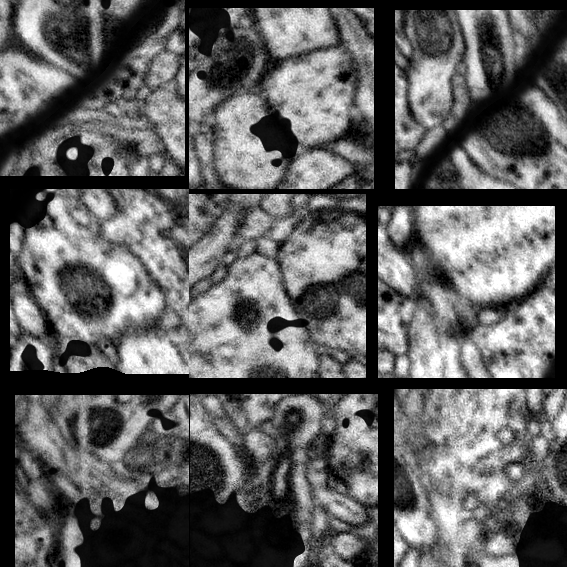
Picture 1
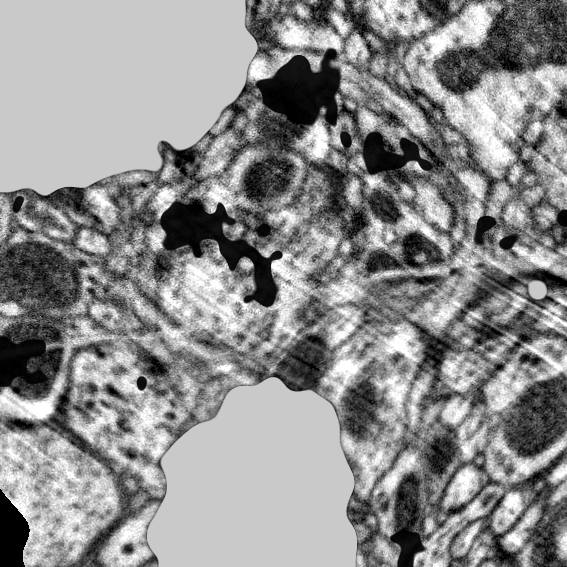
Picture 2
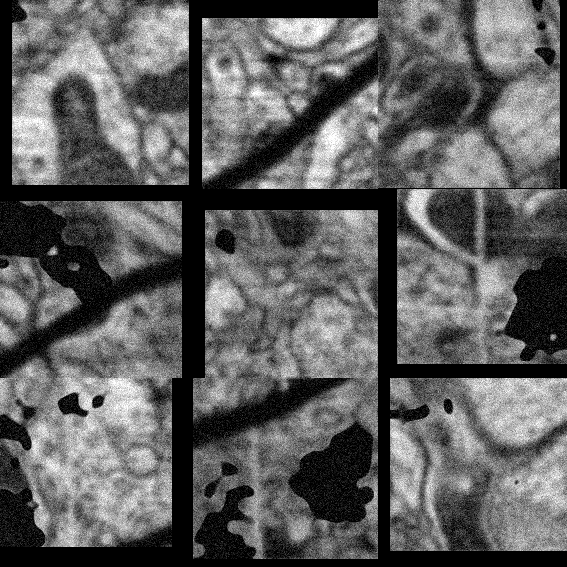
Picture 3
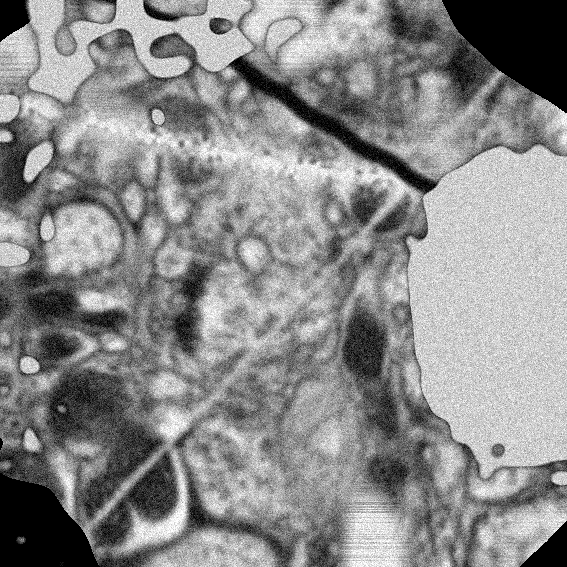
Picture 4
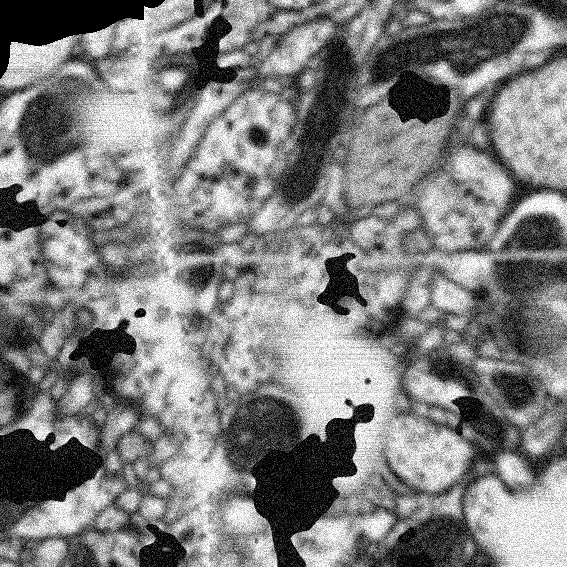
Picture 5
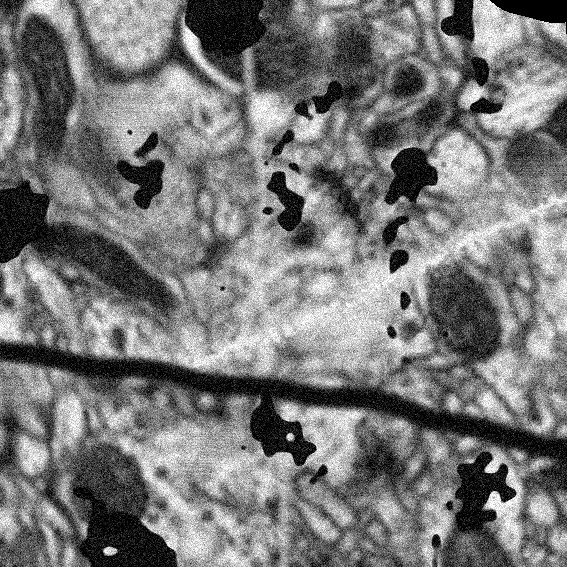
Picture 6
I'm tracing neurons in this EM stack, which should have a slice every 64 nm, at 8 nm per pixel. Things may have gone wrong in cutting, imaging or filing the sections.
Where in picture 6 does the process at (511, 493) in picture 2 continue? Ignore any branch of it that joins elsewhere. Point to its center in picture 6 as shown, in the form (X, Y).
(33, 458)

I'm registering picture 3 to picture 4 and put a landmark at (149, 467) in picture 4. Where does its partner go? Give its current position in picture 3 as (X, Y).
(476, 232)

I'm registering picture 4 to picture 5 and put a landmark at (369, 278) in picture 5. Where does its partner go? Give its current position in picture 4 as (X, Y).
(232, 349)

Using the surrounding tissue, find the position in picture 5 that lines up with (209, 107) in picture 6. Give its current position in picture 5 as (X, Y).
(475, 220)

